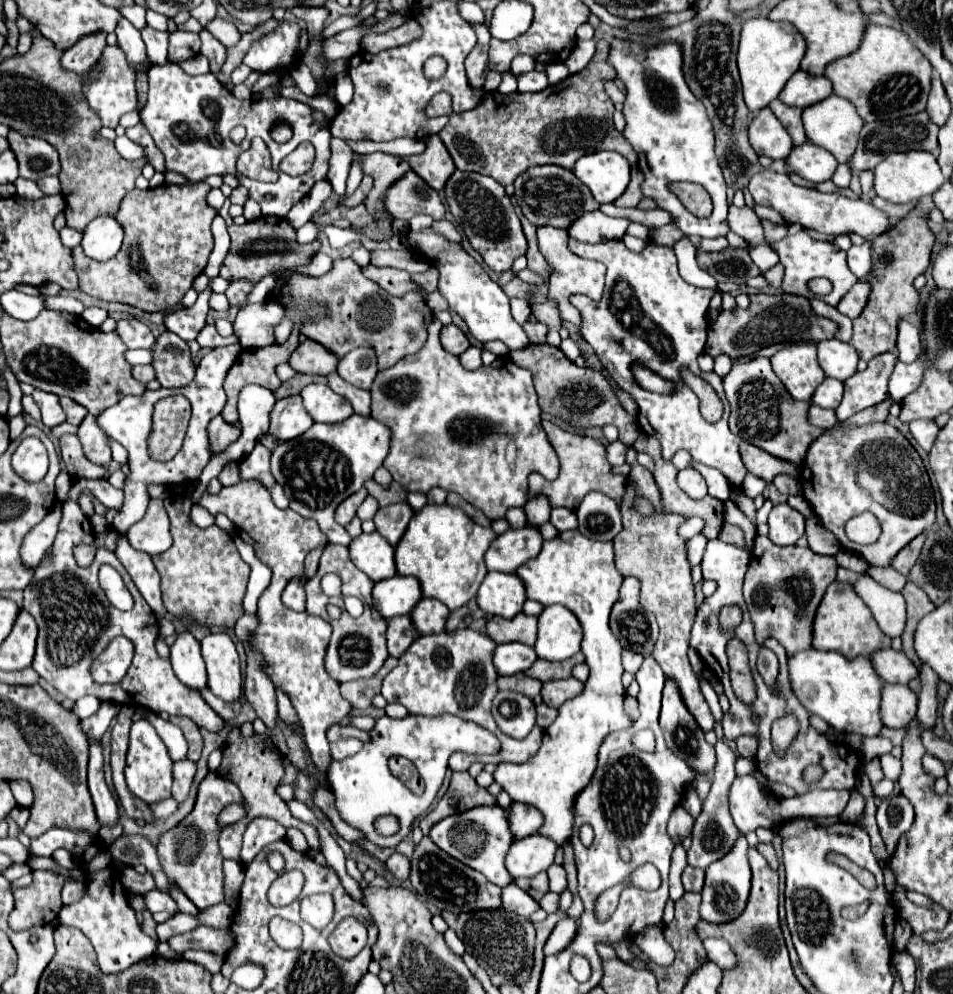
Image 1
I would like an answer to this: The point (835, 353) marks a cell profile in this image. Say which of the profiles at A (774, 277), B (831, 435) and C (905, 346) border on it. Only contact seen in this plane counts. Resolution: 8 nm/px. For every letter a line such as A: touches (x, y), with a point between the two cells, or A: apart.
A: apart
B: apart
C: apart

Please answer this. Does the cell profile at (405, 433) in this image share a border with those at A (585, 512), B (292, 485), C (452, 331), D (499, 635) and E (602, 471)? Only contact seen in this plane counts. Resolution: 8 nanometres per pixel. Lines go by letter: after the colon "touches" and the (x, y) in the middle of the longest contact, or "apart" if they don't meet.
A: apart
B: touches (390, 435)
C: touches (441, 344)
D: apart
E: touches (555, 453)

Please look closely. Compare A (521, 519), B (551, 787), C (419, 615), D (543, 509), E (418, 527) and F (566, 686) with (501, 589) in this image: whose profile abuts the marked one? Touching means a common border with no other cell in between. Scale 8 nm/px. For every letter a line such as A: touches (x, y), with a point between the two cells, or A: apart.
A: apart
B: touches (523, 584)
C: apart
D: apart
E: touches (479, 586)
F: apart

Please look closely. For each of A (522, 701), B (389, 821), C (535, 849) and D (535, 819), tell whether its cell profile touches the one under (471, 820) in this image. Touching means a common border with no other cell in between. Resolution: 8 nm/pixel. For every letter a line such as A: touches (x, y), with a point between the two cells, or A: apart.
A: apart
B: apart
C: touches (504, 861)
D: touches (508, 825)

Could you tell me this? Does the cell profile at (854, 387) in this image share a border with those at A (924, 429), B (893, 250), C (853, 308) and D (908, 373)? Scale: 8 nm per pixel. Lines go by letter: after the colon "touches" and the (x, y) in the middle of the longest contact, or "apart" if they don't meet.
A: apart
B: touches (881, 353)
C: apart
D: touches (889, 377)

